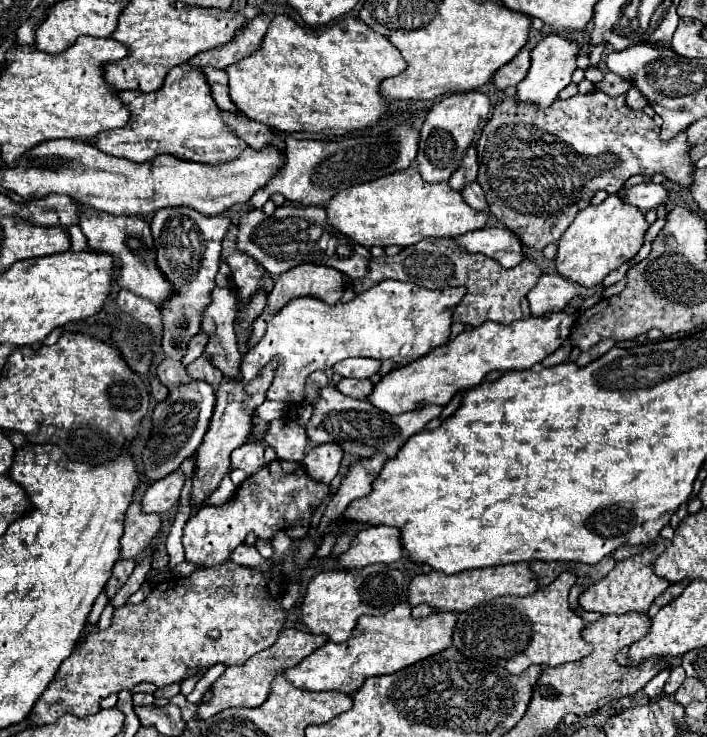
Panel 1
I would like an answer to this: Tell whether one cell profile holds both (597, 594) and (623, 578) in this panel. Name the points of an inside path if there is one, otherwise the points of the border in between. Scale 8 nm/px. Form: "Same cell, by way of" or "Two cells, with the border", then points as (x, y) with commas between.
Same cell, by way of (607, 581)

